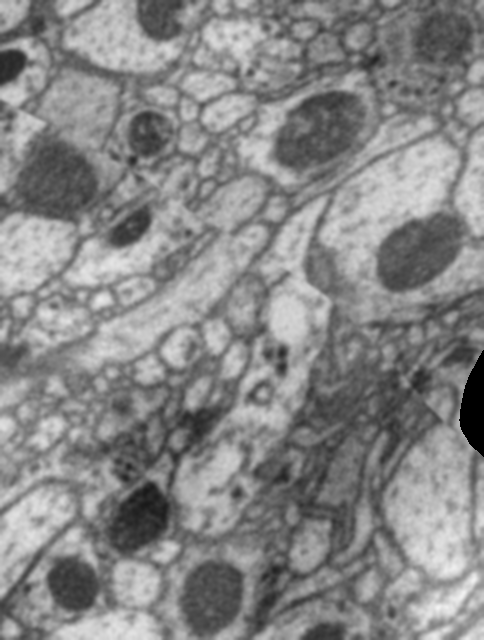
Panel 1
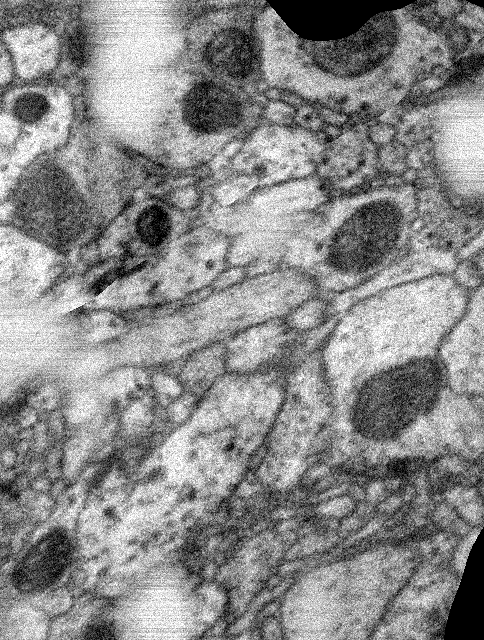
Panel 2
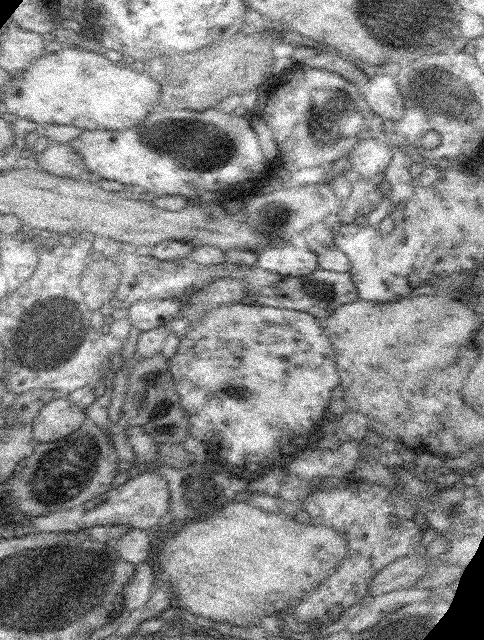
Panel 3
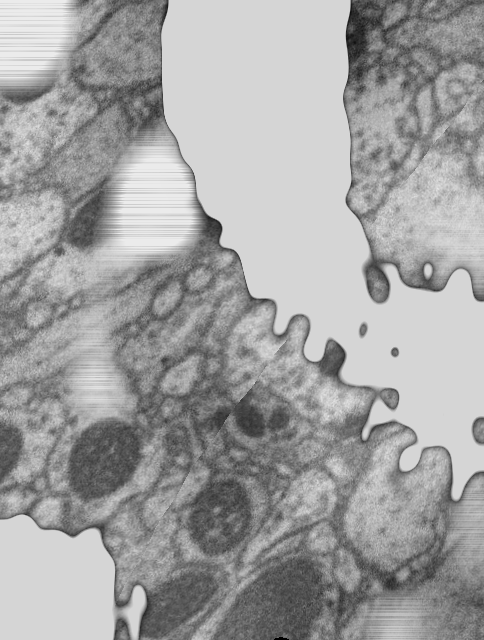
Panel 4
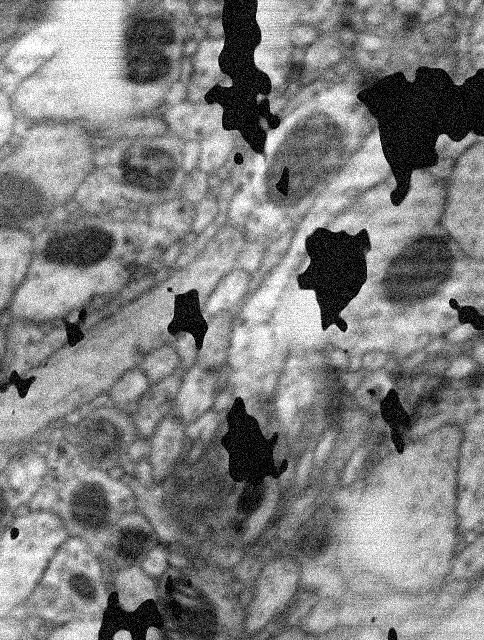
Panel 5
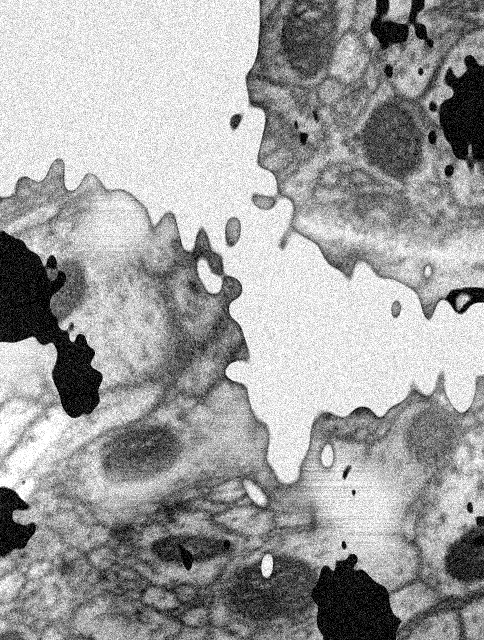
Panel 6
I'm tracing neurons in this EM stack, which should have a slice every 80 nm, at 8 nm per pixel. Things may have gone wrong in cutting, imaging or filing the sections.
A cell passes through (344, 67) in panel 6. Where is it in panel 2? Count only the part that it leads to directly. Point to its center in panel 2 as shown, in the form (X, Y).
(25, 627)

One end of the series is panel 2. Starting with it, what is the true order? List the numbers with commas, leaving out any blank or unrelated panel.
2, 1, 5, 6, 3, 4

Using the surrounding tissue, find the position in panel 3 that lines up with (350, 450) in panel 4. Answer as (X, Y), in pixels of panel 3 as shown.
(201, 483)

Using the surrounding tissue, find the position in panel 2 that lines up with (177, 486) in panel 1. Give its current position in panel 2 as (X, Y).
(86, 527)

